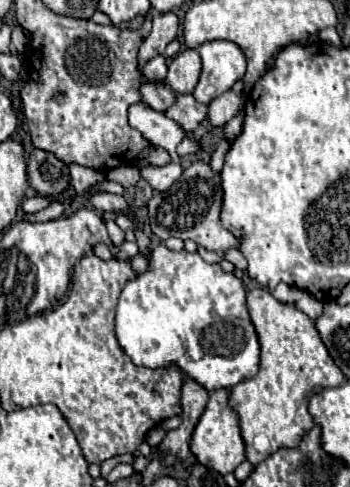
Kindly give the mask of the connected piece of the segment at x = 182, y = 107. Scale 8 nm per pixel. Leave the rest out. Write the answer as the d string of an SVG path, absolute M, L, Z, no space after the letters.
M176 94L174 104L170 108L166 108L164 116L178 122L178 126L182 130L186 130L186 134L190 134L206 118L206 112L208 112L208 108L200 102L196 102L190 94Z

